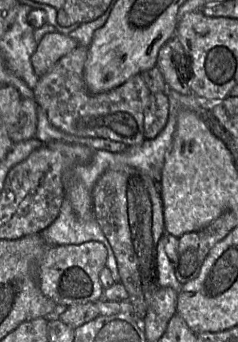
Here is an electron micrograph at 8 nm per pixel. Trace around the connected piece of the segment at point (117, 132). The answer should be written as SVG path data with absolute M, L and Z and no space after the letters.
M78 46L69 54L61 58L44 76L42 76L34 88L35 101L42 109L49 122L60 131L84 138L103 138L115 142L124 143L127 146L142 144L146 139L144 134L144 111L148 106L151 92L144 83L142 76L132 76L121 86L100 94L92 94L84 80L84 68L88 57L88 47Z

